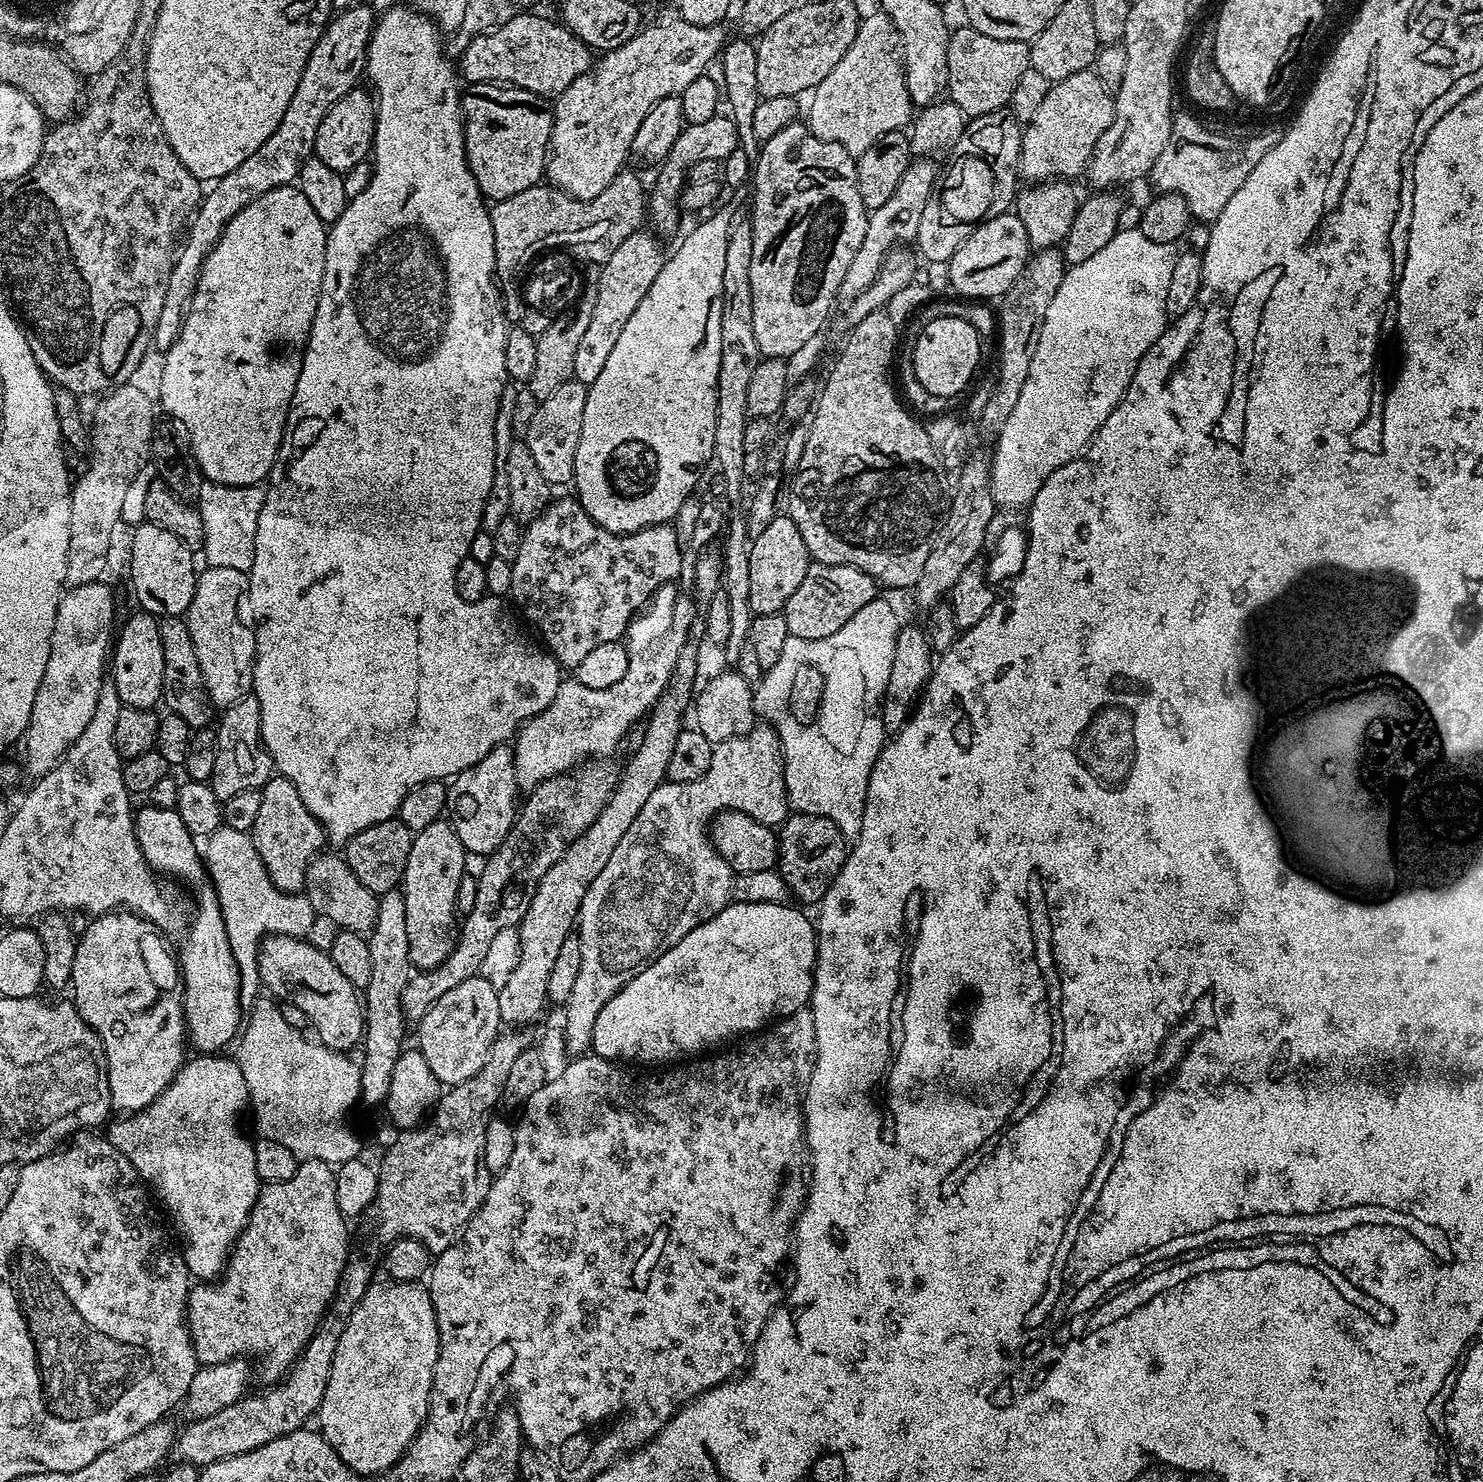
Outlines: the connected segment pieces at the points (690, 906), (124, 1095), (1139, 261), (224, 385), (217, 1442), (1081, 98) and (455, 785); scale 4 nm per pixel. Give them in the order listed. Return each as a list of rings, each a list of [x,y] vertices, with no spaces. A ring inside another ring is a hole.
[[[757,723],[756,727],[750,729],[744,736],[735,736],[715,745],[710,758],[710,767],[706,770],[706,774],[702,774],[702,778],[698,778],[694,782],[674,782],[665,779],[664,783],[658,786],[658,790],[654,790],[654,794],[650,794],[649,800],[642,805],[642,810],[638,810],[638,818],[634,818],[634,822],[630,822],[630,830],[626,830],[626,834],[622,834],[622,842],[618,842],[618,846],[614,846],[614,854],[610,854],[610,862],[606,862],[606,866],[602,866],[602,874],[598,874],[598,878],[594,878],[594,882],[590,882],[590,890],[586,890],[586,898],[582,898],[578,917],[582,967],[578,969],[578,979],[574,982],[574,990],[570,990],[568,1003],[562,1008],[565,1020],[562,1027],[569,1057],[583,1056],[591,1049],[594,1038],[594,1022],[598,1022],[598,1014],[602,1014],[602,1006],[606,1006],[606,1002],[610,1002],[610,998],[614,998],[614,994],[618,994],[618,990],[622,986],[626,986],[626,982],[634,979],[647,964],[653,964],[666,950],[670,950],[675,944],[682,942],[682,938],[686,938],[686,934],[690,934],[690,930],[694,930],[702,922],[714,918],[714,914],[718,914],[728,904],[733,903],[734,873],[731,866],[722,858],[722,854],[716,852],[709,832],[712,818],[720,812],[744,812],[750,818],[769,826],[783,825],[784,821],[788,819],[790,805],[784,781],[784,750],[781,747],[779,733],[767,723]]]
[[[117,910],[97,915],[85,932],[79,933],[74,954],[74,970],[70,985],[71,999],[78,1014],[102,1038],[106,1054],[106,1070],[112,1107],[117,1113],[131,1114],[150,1106],[166,1086],[170,1086],[178,1070],[186,1062],[186,1021],[184,1018],[184,986],[177,957],[168,949],[155,924]]]
[[[1135,228],[1116,232],[1098,254],[1065,271],[1062,286],[1058,286],[1058,294],[1054,294],[1054,302],[1050,302],[1050,310],[1046,310],[1042,334],[1034,350],[1034,362],[1030,362],[1030,374],[1026,374],[1026,386],[1022,386],[1022,395],[1018,397],[1014,411],[994,440],[996,453],[990,456],[992,497],[1001,509],[1023,509],[1031,505],[1042,482],[1050,478],[1058,466],[1080,455],[1096,437],[1096,431],[1102,422],[1106,422],[1114,406],[1118,406],[1130,386],[1138,362],[1170,323],[1166,313],[1166,292],[1177,255],[1176,244],[1150,242],[1146,234]]]
[[[283,184],[274,190],[266,190],[254,202],[250,202],[222,230],[216,239],[216,244],[204,260],[196,288],[192,291],[192,301],[188,303],[188,311],[184,313],[184,321],[180,333],[174,342],[163,353],[164,365],[160,368],[160,400],[164,408],[173,416],[175,423],[184,429],[188,437],[194,458],[200,467],[200,475],[205,481],[226,486],[250,486],[267,481],[272,473],[280,443],[284,437],[284,427],[288,421],[288,407],[294,398],[294,386],[298,386],[298,374],[302,370],[304,347],[308,344],[308,335],[314,322],[314,314],[318,310],[318,298],[322,286],[322,274],[326,270],[326,242],[328,241],[328,228],[314,214],[306,194],[300,192],[299,187],[292,184]]]
[[[349,1259],[336,1287],[335,1297],[320,1320],[320,1327],[312,1335],[300,1357],[288,1369],[284,1378],[288,1380],[257,1396],[245,1394],[238,1402],[226,1406],[226,1410],[210,1414],[210,1418],[191,1421],[187,1425],[189,1428],[185,1432],[181,1431],[172,1441],[171,1459],[181,1464],[197,1466],[213,1464],[243,1452],[258,1450],[266,1446],[266,1442],[274,1442],[274,1438],[282,1438],[305,1427],[309,1423],[307,1420],[319,1413],[320,1403],[326,1394],[326,1382],[330,1378],[330,1366],[334,1362],[334,1350],[338,1350],[338,1341],[342,1339],[342,1330],[346,1330],[350,1314],[354,1314],[358,1302],[373,1280],[370,1261]]]
[[[1089,70],[1070,74],[1070,78],[1055,81],[1034,118],[1023,125],[1020,138],[1020,171],[1028,182],[1043,182],[1057,178],[1076,178],[1088,167],[1088,159],[1098,146],[1098,138],[1106,134],[1116,116],[1113,93]]]
[[[499,744],[486,754],[486,758],[482,758],[482,762],[474,762],[474,766],[451,777],[446,819],[452,825],[454,834],[458,834],[458,842],[462,842],[465,853],[472,855],[473,852],[479,858],[487,858],[498,850],[498,846],[502,846],[516,820],[516,795],[514,751],[508,744]]]

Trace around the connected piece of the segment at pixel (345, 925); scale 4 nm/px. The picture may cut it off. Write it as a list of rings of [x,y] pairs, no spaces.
[[[321,851],[308,864],[303,891],[308,898],[308,907],[315,915],[317,912],[322,919],[337,924],[337,929],[367,934],[372,931],[374,918],[378,918],[378,897],[354,878],[354,870],[350,870],[343,855],[336,853],[335,856],[328,851]]]

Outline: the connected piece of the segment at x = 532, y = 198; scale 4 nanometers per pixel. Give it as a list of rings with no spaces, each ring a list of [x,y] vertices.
[[[621,170],[598,194],[589,200],[575,200],[558,188],[541,182],[514,198],[497,200],[491,205],[490,215],[494,226],[494,258],[501,301],[509,313],[516,314],[525,307],[521,281],[530,268],[528,248],[535,254],[549,250],[560,250],[563,244],[576,244],[577,261],[601,265],[630,238],[630,234],[641,231],[646,220],[646,184],[634,173]]]

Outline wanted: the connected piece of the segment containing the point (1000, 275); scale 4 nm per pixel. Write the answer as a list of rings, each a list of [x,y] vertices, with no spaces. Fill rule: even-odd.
[[[1009,210],[998,214],[998,218],[981,220],[976,225],[974,234],[970,234],[970,238],[966,238],[966,242],[962,242],[958,250],[954,250],[946,265],[948,280],[956,291],[953,293],[957,297],[971,298],[976,302],[987,301],[987,296],[1003,297],[1018,274],[1022,274],[1029,255],[1026,226],[1022,226],[1015,211]]]

